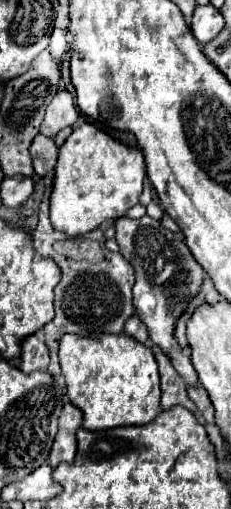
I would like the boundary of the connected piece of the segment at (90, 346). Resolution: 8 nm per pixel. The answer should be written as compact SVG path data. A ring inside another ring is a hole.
M64 334L60 338L60 366L66 378L70 402L84 412L84 428L108 430L126 424L148 424L160 414L160 374L152 350L128 334L78 336Z

